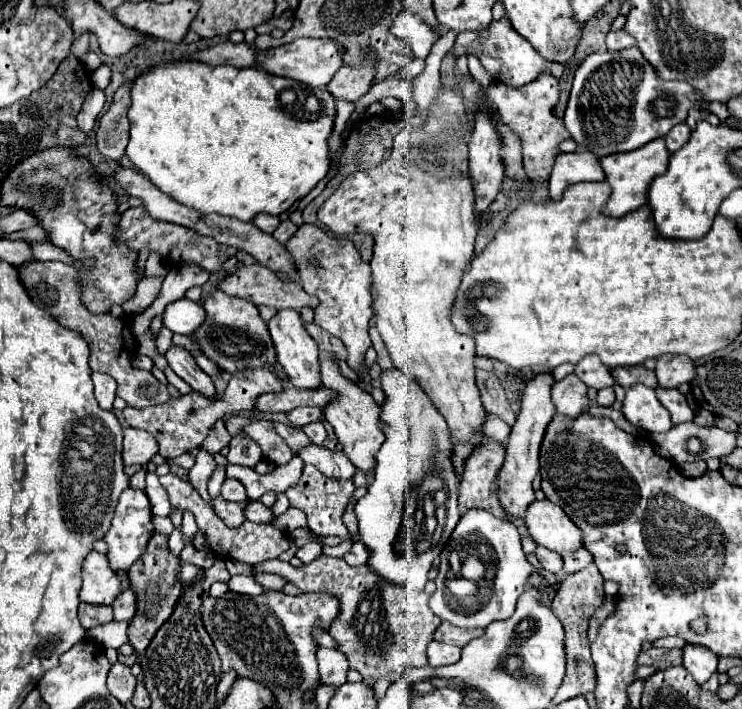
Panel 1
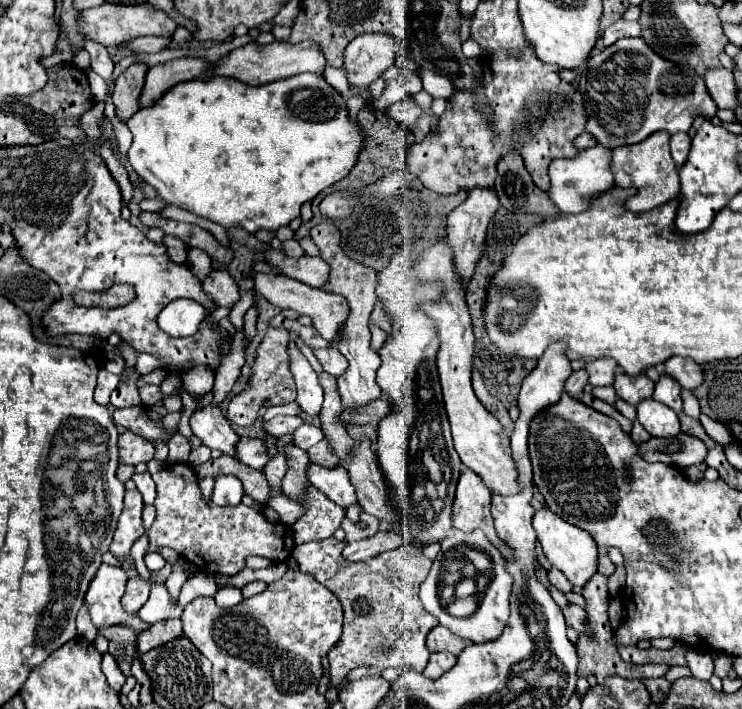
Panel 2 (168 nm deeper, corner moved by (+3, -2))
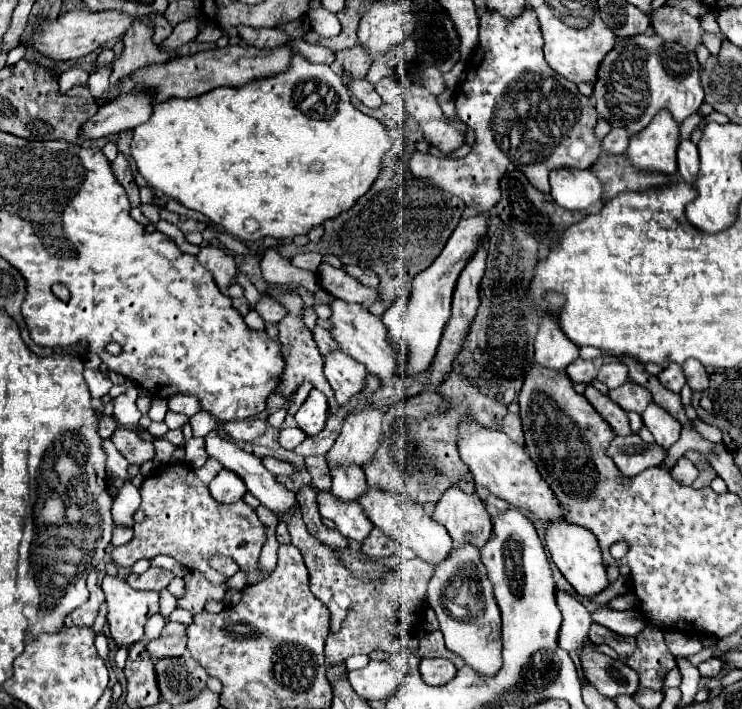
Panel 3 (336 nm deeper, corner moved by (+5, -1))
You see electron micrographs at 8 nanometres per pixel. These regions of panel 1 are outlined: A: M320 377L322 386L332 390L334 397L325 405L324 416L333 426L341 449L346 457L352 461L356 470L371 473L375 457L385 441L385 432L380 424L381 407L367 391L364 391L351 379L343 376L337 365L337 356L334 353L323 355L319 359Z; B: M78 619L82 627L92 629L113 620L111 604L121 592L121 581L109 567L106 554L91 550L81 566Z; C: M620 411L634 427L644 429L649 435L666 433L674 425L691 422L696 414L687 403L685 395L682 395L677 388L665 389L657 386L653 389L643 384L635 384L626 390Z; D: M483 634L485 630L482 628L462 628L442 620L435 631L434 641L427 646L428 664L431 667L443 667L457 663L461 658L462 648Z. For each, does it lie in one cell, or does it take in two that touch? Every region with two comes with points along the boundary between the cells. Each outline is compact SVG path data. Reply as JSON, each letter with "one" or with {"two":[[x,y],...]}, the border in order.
{"A":"one","B":{"two":[[80,602],[105,603],[109,606]]},"C":{"two":[[656,389],[656,398],[668,412],[673,425]]},"D":{"two":[[434,640],[456,644],[461,648]]}}

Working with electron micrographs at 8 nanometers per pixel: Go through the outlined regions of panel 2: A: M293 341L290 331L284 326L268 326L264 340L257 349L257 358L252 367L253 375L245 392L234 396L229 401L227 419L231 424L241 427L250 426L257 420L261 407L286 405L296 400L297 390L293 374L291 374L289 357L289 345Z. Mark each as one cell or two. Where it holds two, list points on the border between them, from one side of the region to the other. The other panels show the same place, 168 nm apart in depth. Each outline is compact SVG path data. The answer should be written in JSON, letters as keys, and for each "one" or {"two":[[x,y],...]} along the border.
{"A":"one"}

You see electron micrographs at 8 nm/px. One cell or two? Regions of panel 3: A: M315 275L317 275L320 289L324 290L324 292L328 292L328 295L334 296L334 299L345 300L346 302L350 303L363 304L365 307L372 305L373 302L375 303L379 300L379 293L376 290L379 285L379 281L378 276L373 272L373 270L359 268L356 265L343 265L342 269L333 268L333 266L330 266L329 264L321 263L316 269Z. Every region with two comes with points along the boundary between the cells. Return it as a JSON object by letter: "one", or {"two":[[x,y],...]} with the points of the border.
{"A":{"two":[[342,269],[361,284],[375,289]]}}

